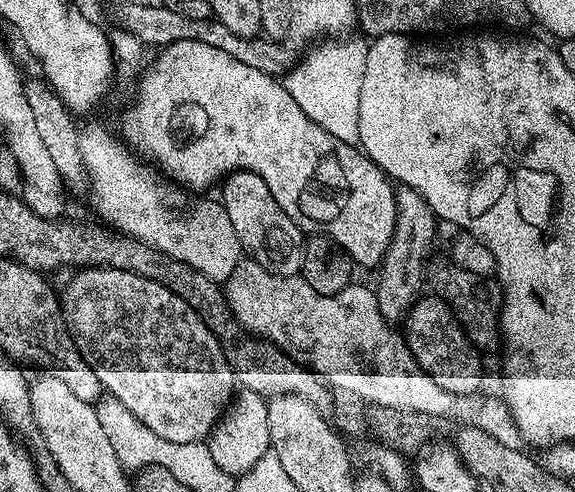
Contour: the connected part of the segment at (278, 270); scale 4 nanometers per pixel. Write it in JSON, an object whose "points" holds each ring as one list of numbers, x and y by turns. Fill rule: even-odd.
{"points":[[239,171,234,174,231,186,223,193,223,209,227,212,227,217,231,220,234,236,239,238,239,242,245,246,246,252,261,267,265,267,270,273,275,273,278,277,298,277,303,272,303,260,307,254,305,248,305,233,302,233,300,222,292,219,287,214,286,209,273,199,273,191,261,179,261,175]]}

